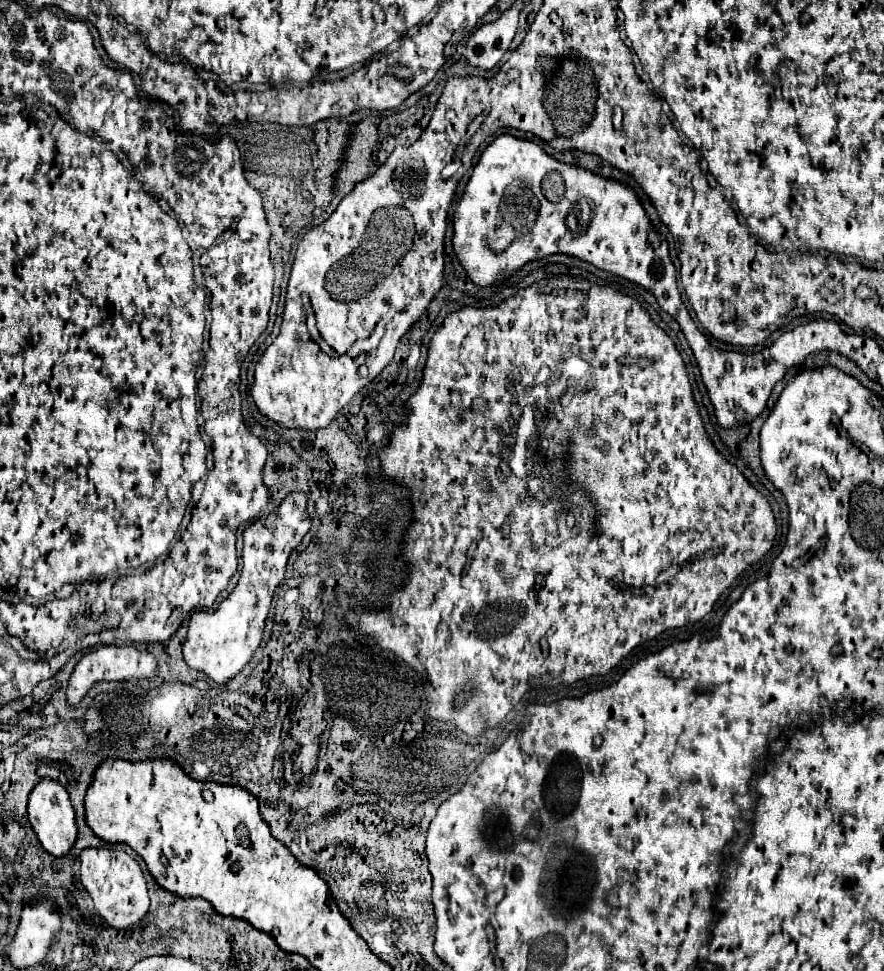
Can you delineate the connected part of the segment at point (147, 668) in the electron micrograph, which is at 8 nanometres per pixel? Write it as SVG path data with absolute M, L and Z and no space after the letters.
M106 645L100 647L94 653L88 653L80 659L76 665L70 683L68 683L68 703L78 705L80 699L86 695L86 691L98 683L98 681L122 681L122 679L140 679L140 677L152 677L156 673L156 661L150 653L138 651L136 647L116 647L116 645Z

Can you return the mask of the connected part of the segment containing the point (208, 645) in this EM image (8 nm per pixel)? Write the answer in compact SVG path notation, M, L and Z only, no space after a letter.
M290 493L278 509L252 523L244 529L244 549L242 549L242 575L236 589L220 603L212 613L194 613L188 623L188 635L184 641L184 661L202 673L206 673L216 683L230 681L252 657L262 641L264 621L272 603L274 589L284 577L288 555L296 549L302 537L310 529L310 519L306 519L306 495Z

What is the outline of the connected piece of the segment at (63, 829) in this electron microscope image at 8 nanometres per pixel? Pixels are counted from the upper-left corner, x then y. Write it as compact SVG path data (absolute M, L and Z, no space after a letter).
M44 777L30 791L28 821L30 821L32 829L36 831L42 847L54 857L66 855L70 851L70 847L74 845L74 841L76 841L76 821L74 821L74 809L70 805L70 797L68 797L66 789L54 779Z

